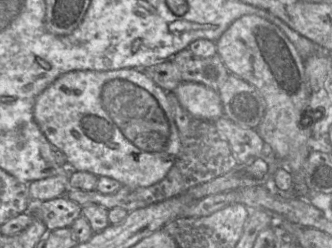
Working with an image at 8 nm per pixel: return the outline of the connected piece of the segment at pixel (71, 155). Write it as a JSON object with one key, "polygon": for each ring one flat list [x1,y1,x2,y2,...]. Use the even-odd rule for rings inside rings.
{"polygon":[[142,69,64,73,37,96,33,117,52,146,64,153,71,170,110,177,122,186,149,187,160,182,174,165,181,149,166,91]]}

